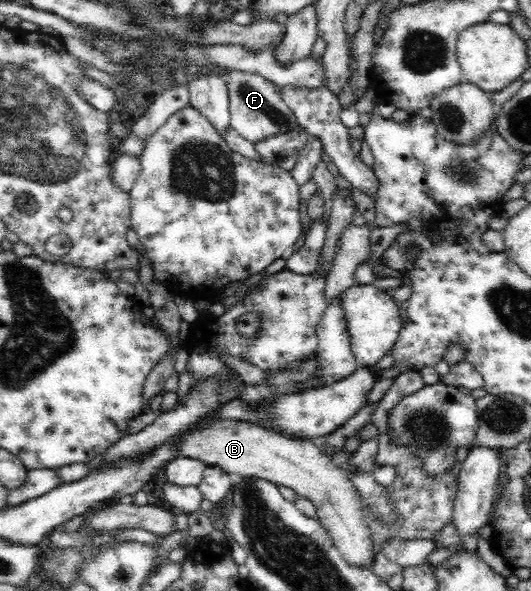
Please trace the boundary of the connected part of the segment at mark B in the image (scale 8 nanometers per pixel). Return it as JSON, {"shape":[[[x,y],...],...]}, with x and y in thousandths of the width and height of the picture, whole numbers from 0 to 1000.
{"shape":[[[407,712],[388,723],[373,723],[365,733],[358,729],[339,746],[339,770],[377,778],[388,788],[411,788],[427,802],[446,800],[458,809],[501,812],[520,822],[546,826],[557,838],[576,841],[591,854],[599,885],[623,907],[629,926],[637,931],[648,953],[653,953],[655,959],[684,959],[684,963],[702,966],[710,926],[701,915],[701,893],[693,890],[689,878],[693,861],[667,824],[657,800],[631,788],[606,765],[597,746],[542,741],[514,728],[454,712]]]}

